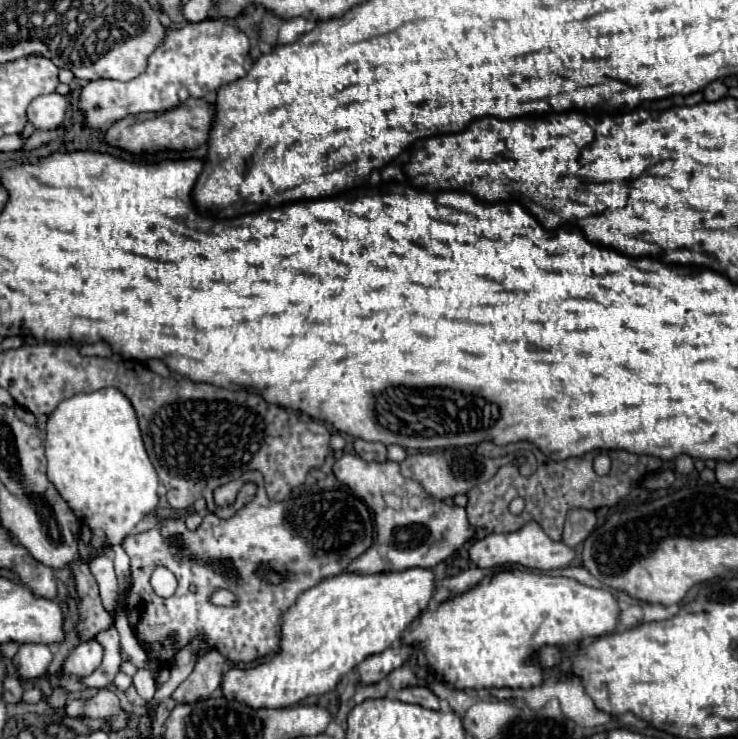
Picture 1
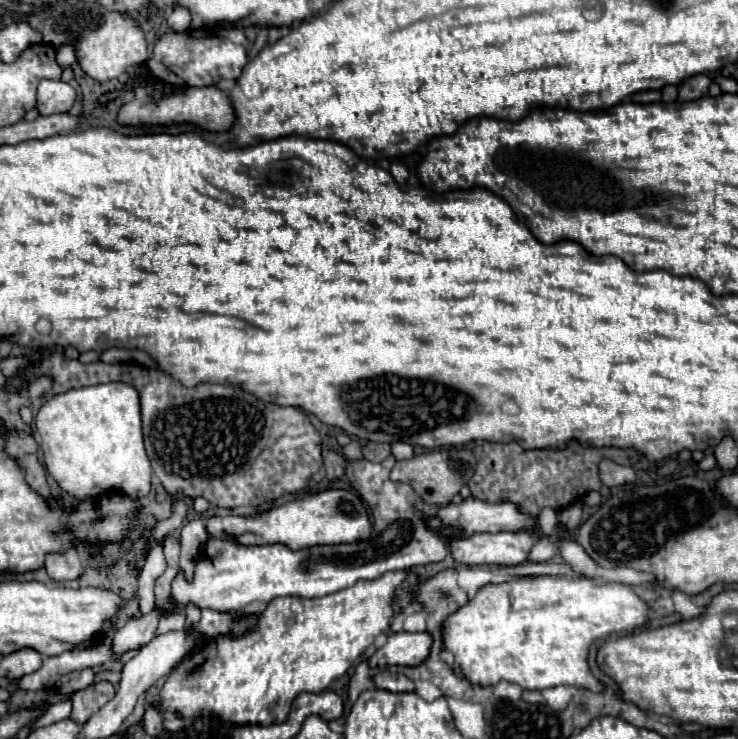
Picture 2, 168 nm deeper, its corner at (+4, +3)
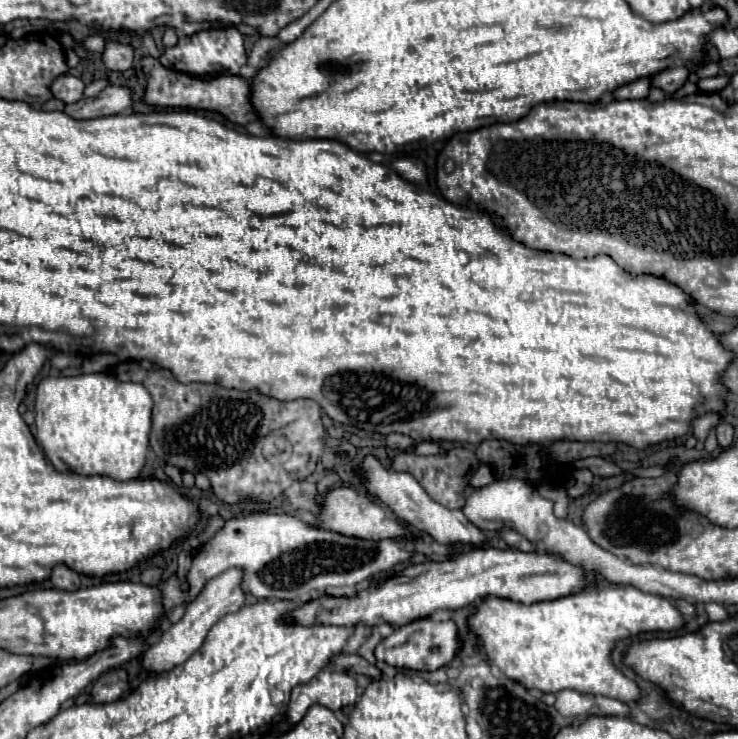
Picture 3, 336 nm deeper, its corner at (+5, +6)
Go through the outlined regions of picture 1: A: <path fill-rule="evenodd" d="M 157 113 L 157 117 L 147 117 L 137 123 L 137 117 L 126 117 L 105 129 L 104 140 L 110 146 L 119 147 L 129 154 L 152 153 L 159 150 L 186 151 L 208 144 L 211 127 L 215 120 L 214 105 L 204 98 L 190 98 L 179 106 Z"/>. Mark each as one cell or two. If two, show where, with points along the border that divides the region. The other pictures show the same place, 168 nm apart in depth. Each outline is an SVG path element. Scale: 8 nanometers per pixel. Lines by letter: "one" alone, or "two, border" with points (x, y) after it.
A: one

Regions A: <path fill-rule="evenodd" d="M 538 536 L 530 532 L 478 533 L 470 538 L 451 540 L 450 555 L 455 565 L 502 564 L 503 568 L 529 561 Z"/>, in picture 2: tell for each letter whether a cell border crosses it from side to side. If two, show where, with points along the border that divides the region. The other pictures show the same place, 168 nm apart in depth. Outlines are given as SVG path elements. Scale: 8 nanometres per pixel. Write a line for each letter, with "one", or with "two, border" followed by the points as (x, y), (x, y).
A: one

